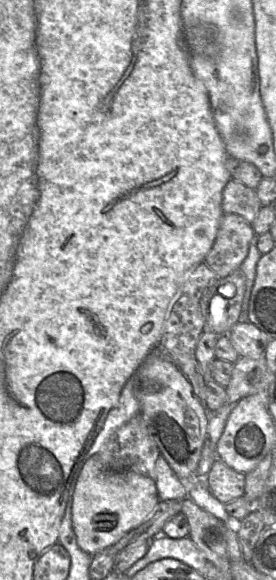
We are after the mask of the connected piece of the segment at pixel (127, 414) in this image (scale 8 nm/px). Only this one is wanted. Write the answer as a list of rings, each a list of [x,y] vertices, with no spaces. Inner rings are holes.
[[[133,377],[128,379],[116,405],[109,411],[102,428],[88,442],[77,460],[68,484],[72,526],[79,547],[90,555],[118,542],[130,530],[141,525],[160,502],[155,484],[159,448],[140,415],[140,404],[135,395]]]

